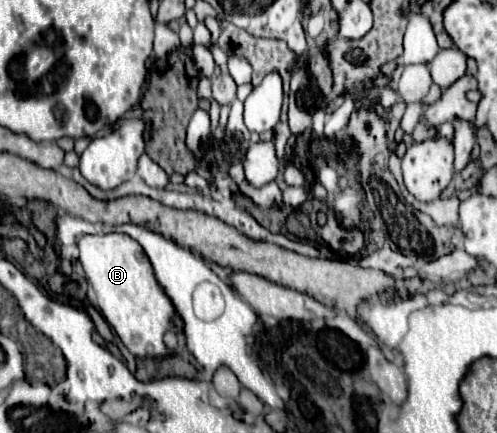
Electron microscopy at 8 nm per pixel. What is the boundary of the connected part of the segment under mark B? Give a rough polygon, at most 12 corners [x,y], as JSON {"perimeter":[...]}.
{"perimeter":[[78,241],[87,302],[132,355],[170,355],[182,323],[138,241]]}

